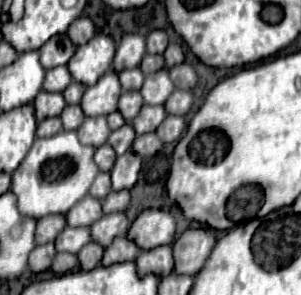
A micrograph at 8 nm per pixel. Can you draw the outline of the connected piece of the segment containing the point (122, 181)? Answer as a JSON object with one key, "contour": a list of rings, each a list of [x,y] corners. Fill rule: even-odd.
{"contour":[[[126,151],[124,155],[120,155],[110,171],[112,175],[112,189],[120,191],[120,189],[130,189],[134,187],[138,173],[142,169],[142,157],[134,155],[134,151]]]}

